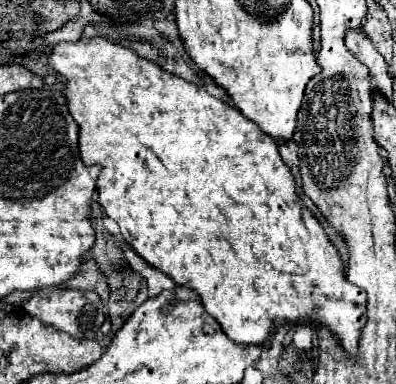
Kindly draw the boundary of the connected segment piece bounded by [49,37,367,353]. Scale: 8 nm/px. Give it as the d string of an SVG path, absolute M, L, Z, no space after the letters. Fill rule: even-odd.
M93 37L87 41L75 41L75 43L57 43L49 55L49 65L65 79L63 83L63 95L67 99L69 113L79 125L79 153L81 161L85 165L103 165L103 171L97 181L97 193L99 203L105 209L105 213L119 223L123 239L135 249L139 257L143 257L151 267L163 271L169 275L177 285L187 285L199 293L203 299L205 311L219 321L225 335L229 335L235 343L245 345L261 345L271 337L273 331L277 331L287 319L293 319L297 323L309 319L313 325L329 327L341 341L343 349L347 353L357 353L357 341L361 335L361 329L367 321L367 309L365 309L365 293L363 289L351 285L343 275L343 263L325 235L319 221L313 217L313 213L299 201L295 193L295 181L289 171L289 167L283 163L277 143L267 135L261 133L261 127L253 125L247 117L243 117L233 105L215 99L209 95L203 87L197 87L195 83L187 83L185 79L165 71L157 63L139 57L131 47L121 47L117 43L111 43L103 37Z

